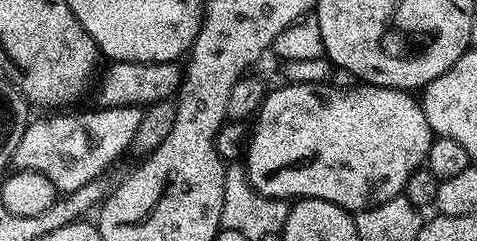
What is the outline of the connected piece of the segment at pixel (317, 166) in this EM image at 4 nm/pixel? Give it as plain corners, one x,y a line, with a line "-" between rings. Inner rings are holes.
284,83
281,89
276,89
267,94
264,102
260,104
258,116
255,118
256,130
252,133
252,142
247,142
246,157
248,153
248,161
246,160
246,172
248,181
251,182
256,192
264,197
275,197
277,199
299,199
301,197
313,197
314,199
326,199
330,203
334,203
338,207
349,211
359,211
361,209
369,209
375,205
386,203
390,199
401,196
406,187
406,179
410,179
410,175
416,169
421,168
425,164
428,152
434,140
434,134
430,123
426,123
426,115
424,114
424,106
419,100
416,101
411,92
402,89
391,89
390,87
378,87
377,85
357,84
350,89
338,89
331,83
325,84
289,84

